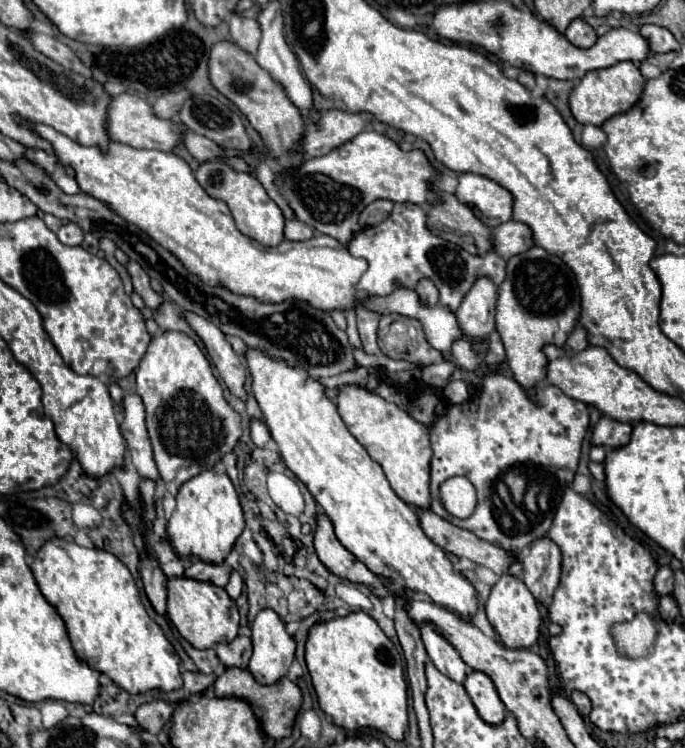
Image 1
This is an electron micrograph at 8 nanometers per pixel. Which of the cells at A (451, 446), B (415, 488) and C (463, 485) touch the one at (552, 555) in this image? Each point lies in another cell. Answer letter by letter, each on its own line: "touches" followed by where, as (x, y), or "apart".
A: touches (531, 542)
B: apart
C: apart

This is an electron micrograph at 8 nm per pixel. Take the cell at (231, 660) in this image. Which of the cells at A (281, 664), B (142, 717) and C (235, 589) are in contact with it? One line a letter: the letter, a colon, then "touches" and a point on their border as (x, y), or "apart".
A: touches (251, 652)
B: apart
C: apart

